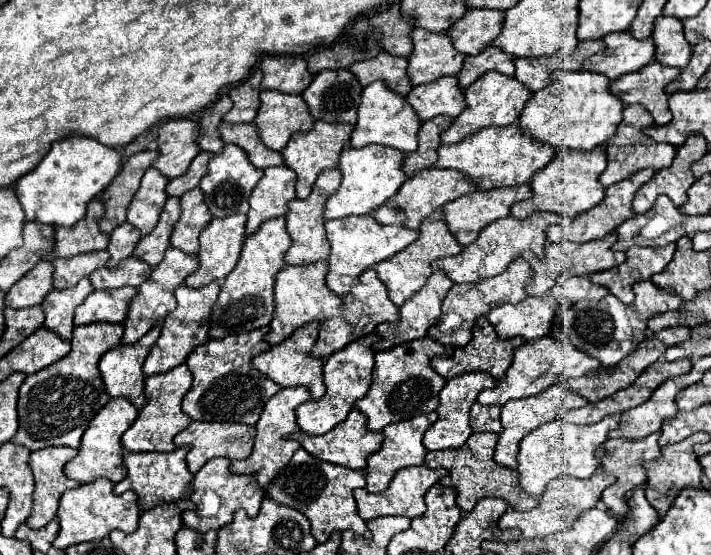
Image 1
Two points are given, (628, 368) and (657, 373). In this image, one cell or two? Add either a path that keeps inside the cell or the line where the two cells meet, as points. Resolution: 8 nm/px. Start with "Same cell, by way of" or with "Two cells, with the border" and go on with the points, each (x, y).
Two cells, with the border (604, 400), (604, 398), (631, 386), (640, 377), (640, 374), (643, 374), (648, 369), (648, 366), (655, 364), (662, 358)

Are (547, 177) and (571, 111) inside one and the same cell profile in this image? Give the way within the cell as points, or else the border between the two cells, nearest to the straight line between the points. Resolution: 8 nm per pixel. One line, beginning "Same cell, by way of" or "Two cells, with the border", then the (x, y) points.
Two cells, with the border (555, 153), (558, 153), (561, 149), (564, 149), (565, 147), (590, 151), (596, 148), (596, 146), (604, 146)

